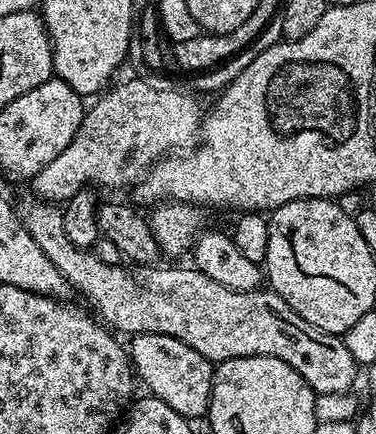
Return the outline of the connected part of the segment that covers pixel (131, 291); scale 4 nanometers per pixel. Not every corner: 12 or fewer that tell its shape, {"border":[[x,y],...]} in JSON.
{"border":[[32,201],[38,249],[113,332],[213,365],[278,357],[320,397],[351,389],[343,338],[275,291],[192,265],[106,265]]}

